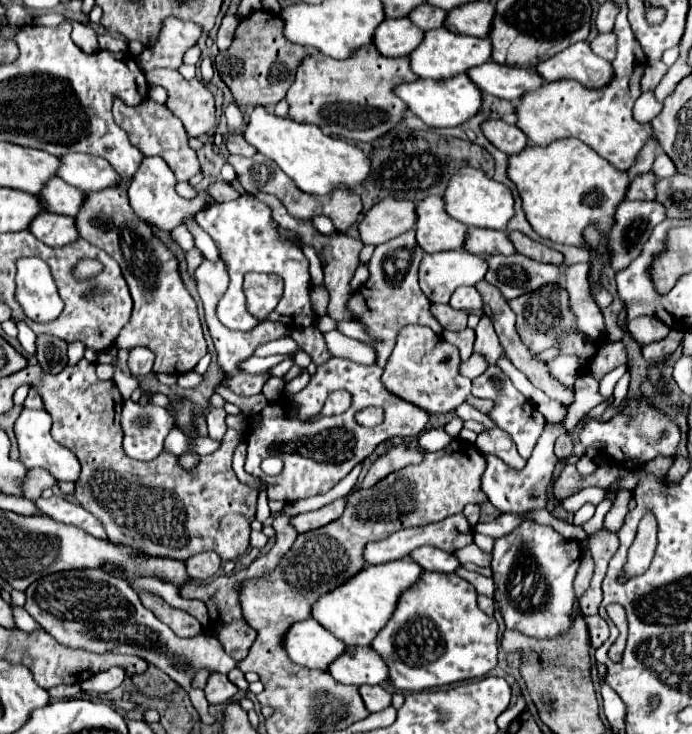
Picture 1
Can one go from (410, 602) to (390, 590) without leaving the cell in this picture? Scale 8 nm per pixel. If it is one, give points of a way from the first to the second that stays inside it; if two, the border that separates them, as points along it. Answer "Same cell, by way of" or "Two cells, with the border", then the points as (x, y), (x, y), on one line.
Two cells, with the border (371, 646), (379, 631), (382, 631), (383, 627), (391, 620), (399, 604), (400, 596), (409, 587), (419, 582), (424, 570)

